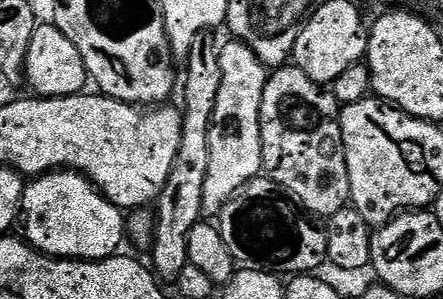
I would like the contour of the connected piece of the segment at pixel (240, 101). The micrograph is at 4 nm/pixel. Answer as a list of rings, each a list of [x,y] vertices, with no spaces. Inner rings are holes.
[[[229,40],[219,50],[221,83],[215,100],[213,123],[209,129],[211,160],[207,164],[207,180],[203,184],[202,215],[217,216],[221,209],[262,173],[261,165],[261,105],[267,68],[247,48],[247,44]]]

